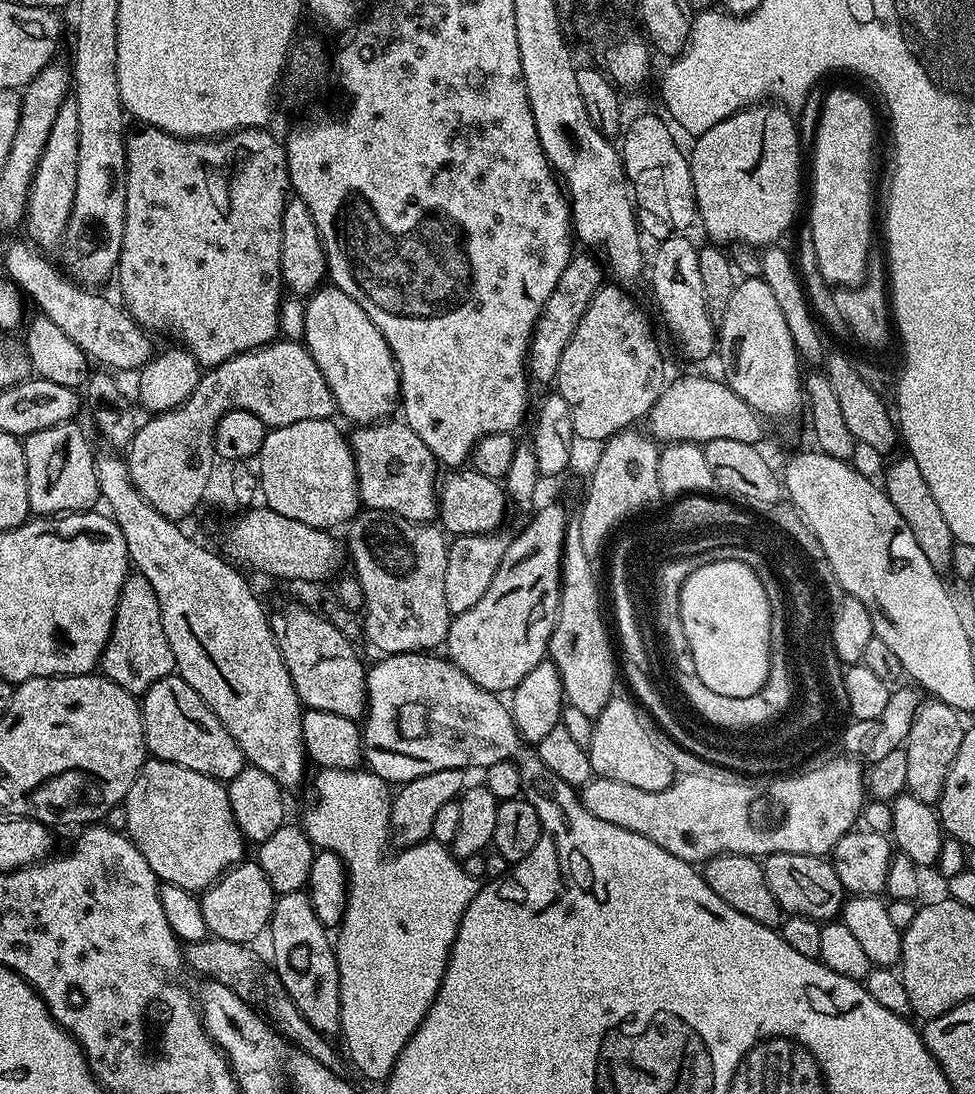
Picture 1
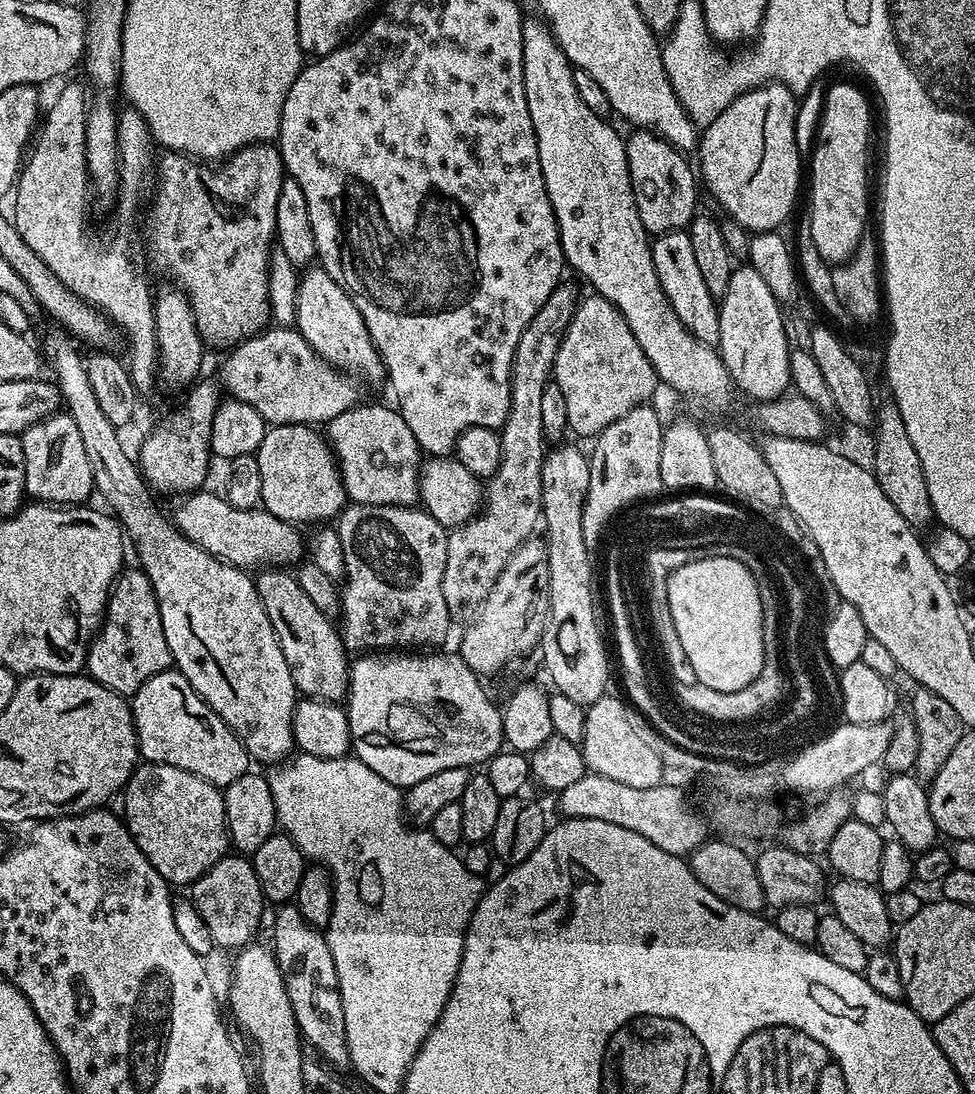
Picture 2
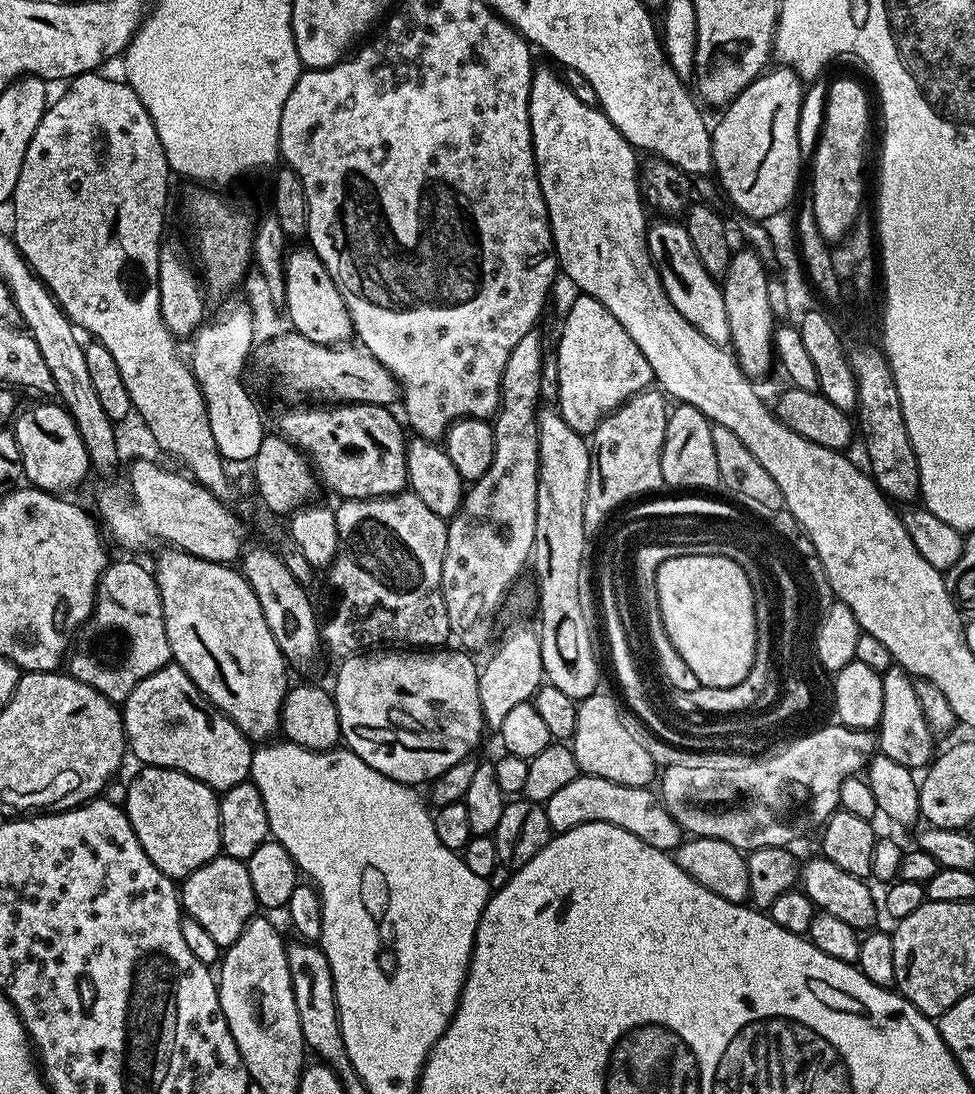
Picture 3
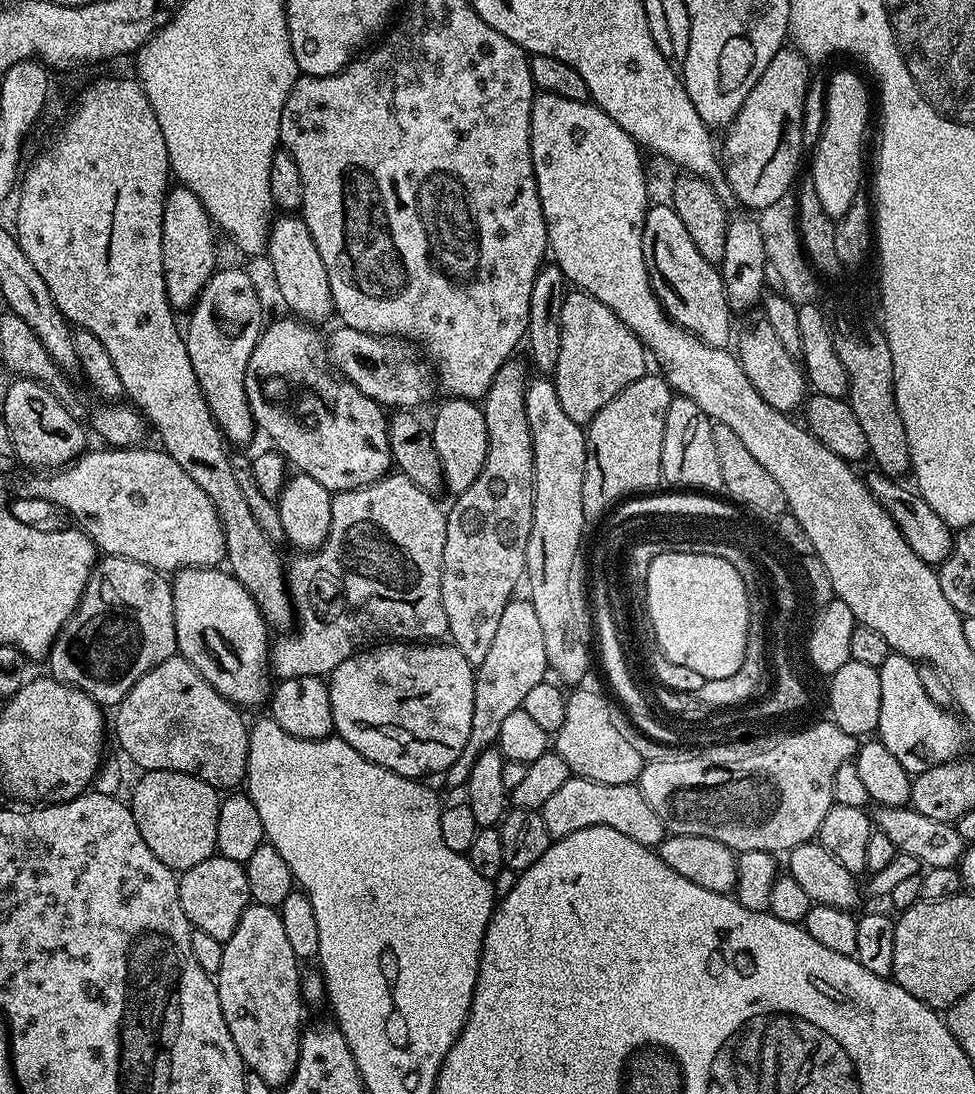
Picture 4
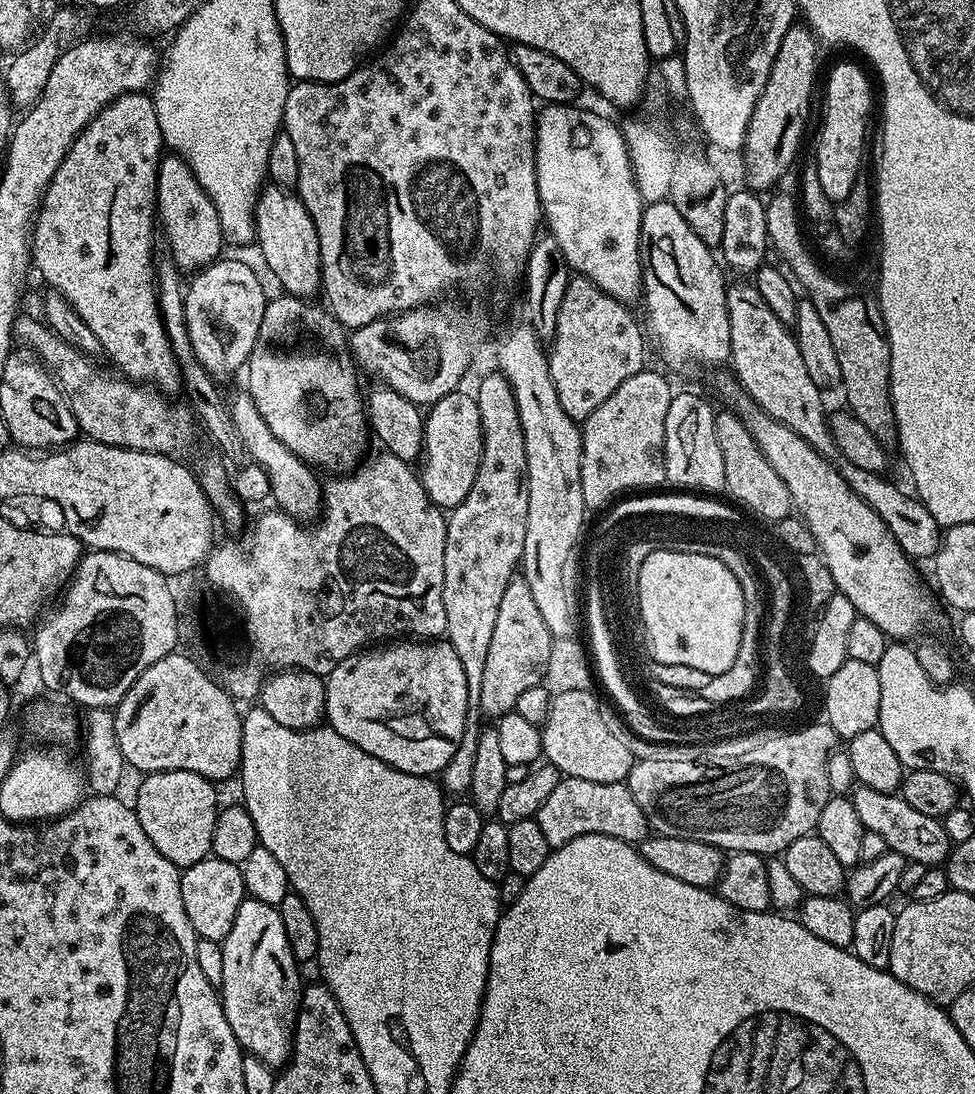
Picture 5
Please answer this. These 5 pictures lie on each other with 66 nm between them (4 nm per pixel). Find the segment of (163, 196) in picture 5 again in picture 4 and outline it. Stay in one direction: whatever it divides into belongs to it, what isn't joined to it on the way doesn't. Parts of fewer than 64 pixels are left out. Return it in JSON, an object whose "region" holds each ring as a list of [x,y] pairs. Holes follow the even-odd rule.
{"region":[[[173,187],[164,199],[162,214],[162,270],[166,282],[166,298],[173,310],[191,309],[206,282],[217,271],[216,236],[217,229],[200,199],[188,188]]]}

